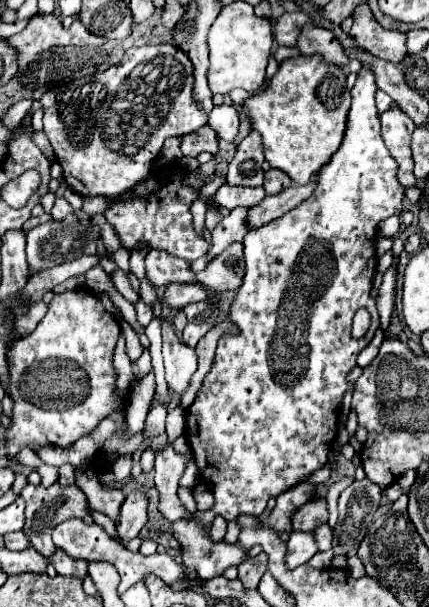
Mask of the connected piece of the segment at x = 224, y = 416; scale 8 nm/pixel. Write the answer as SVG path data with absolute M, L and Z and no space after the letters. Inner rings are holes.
M362 67L362 71L358 73L358 81L352 89L352 107L348 113L348 121L346 121L346 133L342 139L340 149L332 155L332 159L320 169L318 173L318 187L314 191L314 195L310 199L306 199L304 203L300 203L298 207L294 207L292 211L288 211L286 215L278 217L276 221L270 221L268 225L262 225L258 229L252 229L246 237L244 237L244 259L246 259L246 275L244 275L244 283L236 293L236 299L230 307L230 317L232 321L238 325L240 333L238 335L222 335L218 341L218 349L216 349L216 359L214 365L210 369L210 373L204 377L204 383L194 399L194 403L190 405L190 409L186 411L186 437L190 443L190 449L194 453L194 461L198 465L198 475L202 481L206 481L214 493L214 507L210 511L198 511L194 513L194 521L176 521L174 523L174 537L180 541L182 549L182 565L186 569L194 569L196 575L200 579L212 579L224 573L226 567L230 565L240 565L246 559L246 551L242 551L238 547L238 543L228 545L224 541L214 543L210 541L206 527L212 525L214 515L222 515L226 521L234 521L238 517L238 513L248 513L248 515L260 515L268 503L270 497L278 497L280 493L288 491L290 487L294 487L296 483L304 481L306 475L314 473L316 469L320 469L326 463L328 451L332 447L332 443L338 437L338 417L340 417L340 403L342 397L346 393L346 373L356 365L356 355L366 347L366 343L372 339L376 327L380 325L380 317L376 311L376 303L370 297L370 289L372 289L372 279L376 275L376 227L380 221L392 217L392 215L400 215L402 213L402 199L404 199L404 187L400 185L396 171L398 165L396 161L390 157L390 151L386 149L382 137L380 137L380 119L378 119L378 111L376 111L376 103L374 103L374 93L376 93L376 81L372 77L372 71ZM366 307L372 315L372 323L370 329L366 331L364 337L354 339L350 335L352 331L352 317L354 313Z

